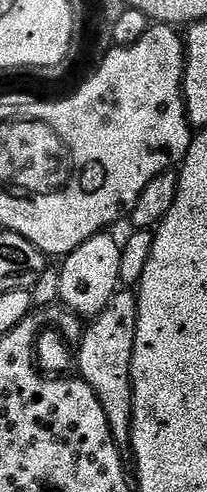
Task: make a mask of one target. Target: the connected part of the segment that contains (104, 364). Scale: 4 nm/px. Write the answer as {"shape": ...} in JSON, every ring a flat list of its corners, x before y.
{"shape":[[121,289,113,299,92,320,93,323,85,331,81,344,77,347,77,367,79,377,99,397,99,405,103,405,103,413,107,413,107,425,111,425,111,433,119,445,129,443,129,435,133,432,133,350,135,349,135,329,137,328,137,296,132,290]]}

